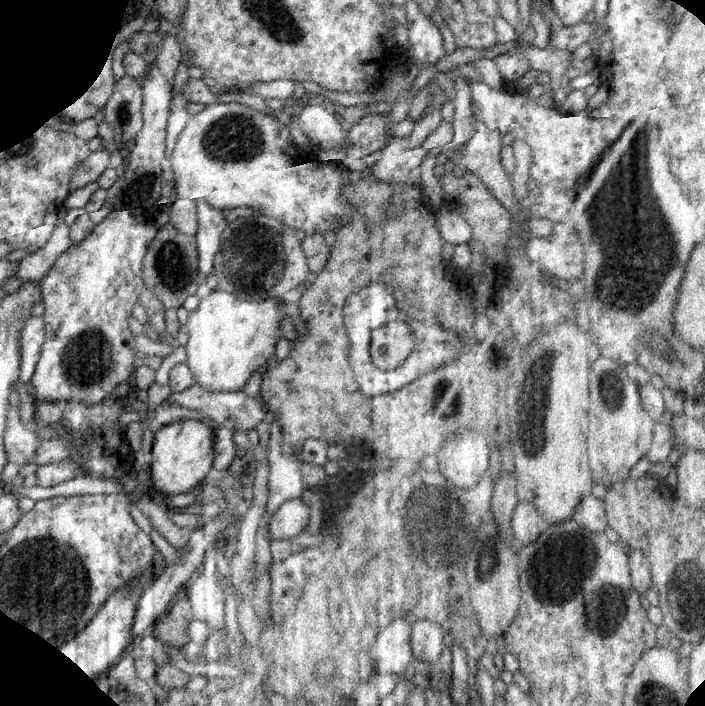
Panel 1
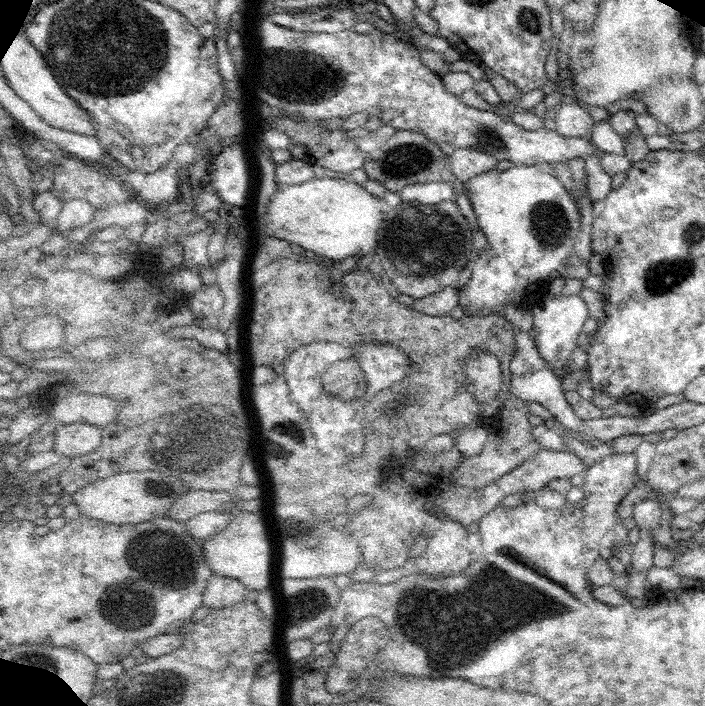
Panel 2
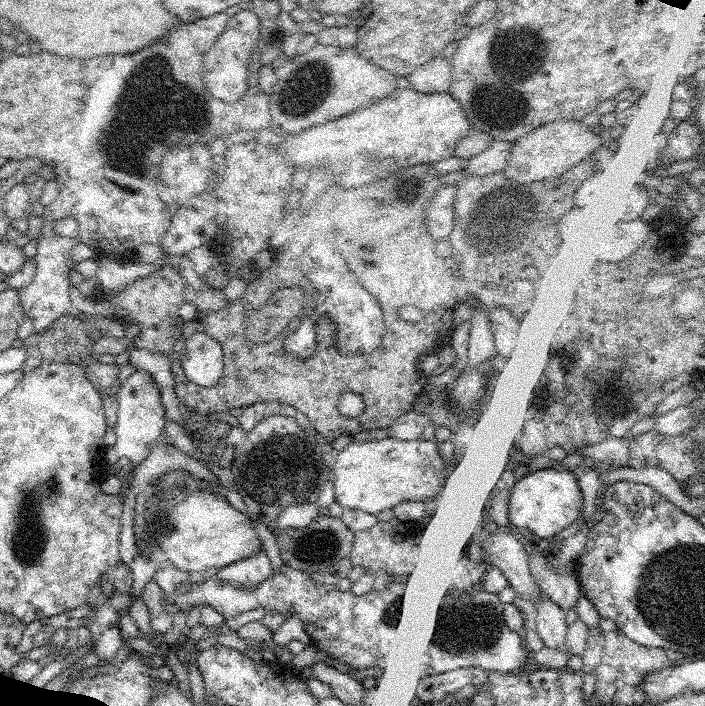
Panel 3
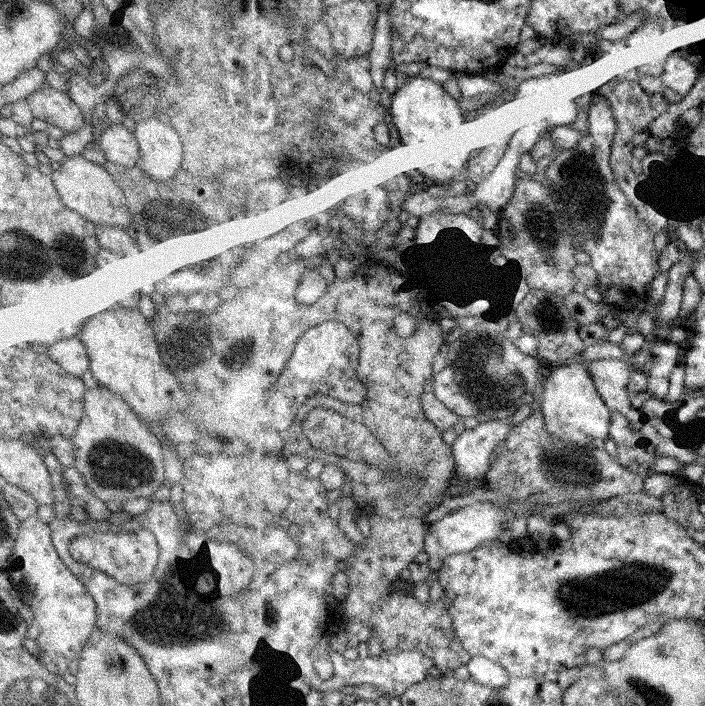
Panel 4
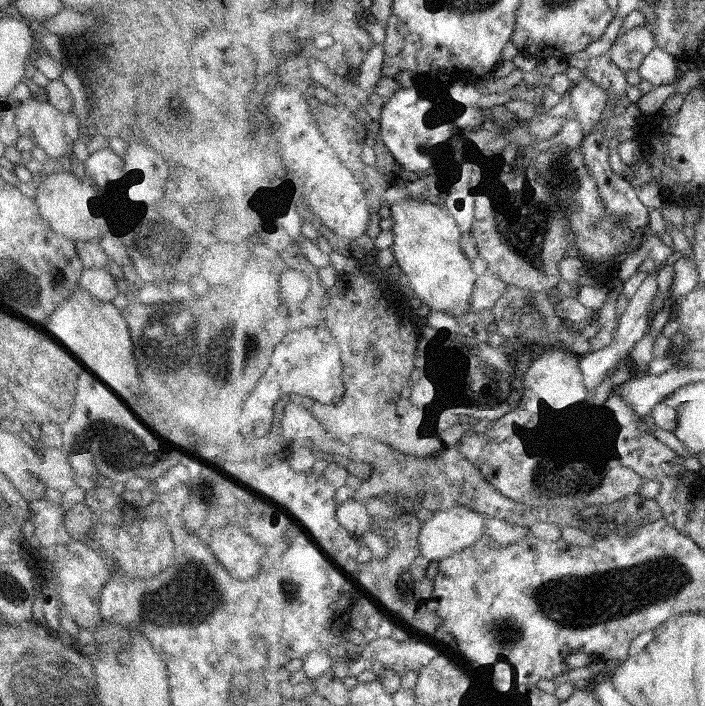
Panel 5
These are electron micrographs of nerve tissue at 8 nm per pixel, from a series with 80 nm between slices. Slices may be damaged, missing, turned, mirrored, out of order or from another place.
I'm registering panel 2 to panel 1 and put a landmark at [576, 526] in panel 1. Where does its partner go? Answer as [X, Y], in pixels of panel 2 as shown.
[212, 577]

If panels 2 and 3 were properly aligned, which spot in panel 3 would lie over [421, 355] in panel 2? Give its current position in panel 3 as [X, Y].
[263, 365]

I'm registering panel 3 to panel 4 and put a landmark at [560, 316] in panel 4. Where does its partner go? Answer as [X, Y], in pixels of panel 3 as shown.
[320, 553]

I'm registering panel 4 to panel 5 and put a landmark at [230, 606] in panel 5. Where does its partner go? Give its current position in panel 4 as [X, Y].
[217, 626]

